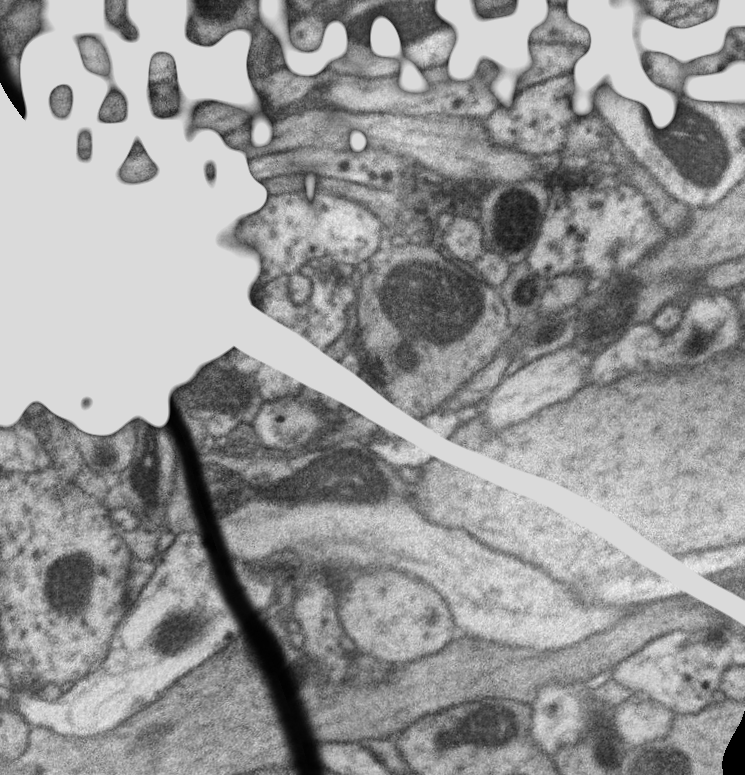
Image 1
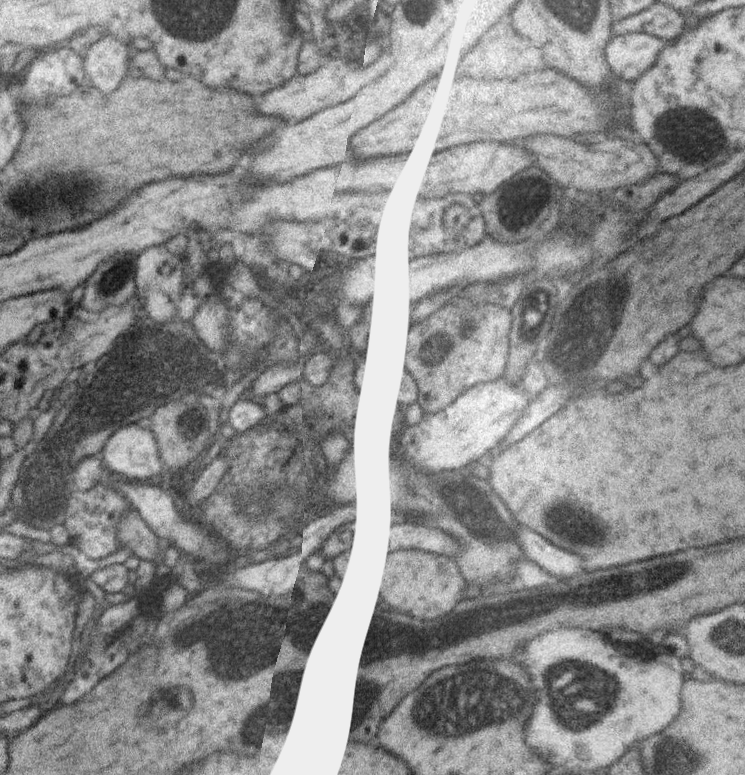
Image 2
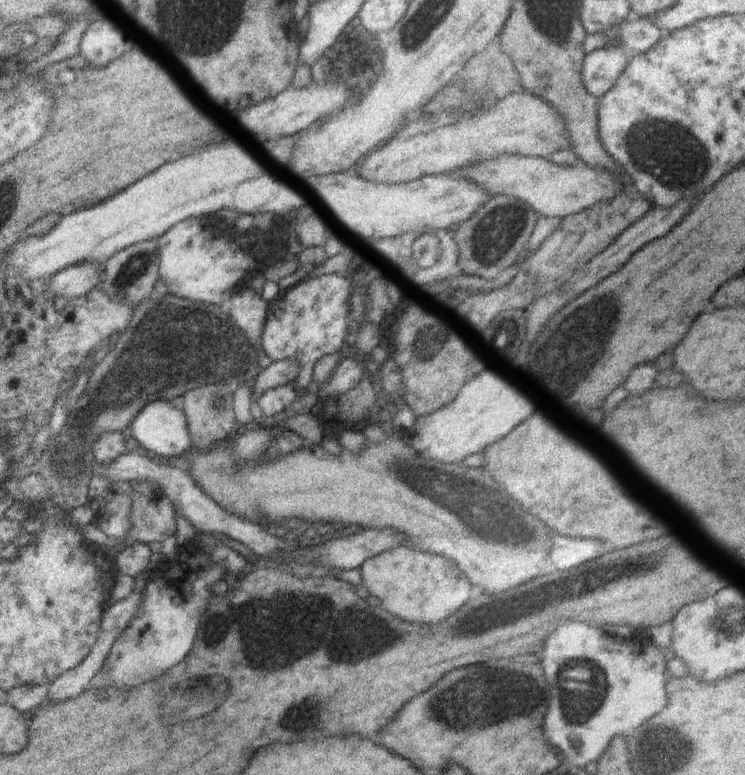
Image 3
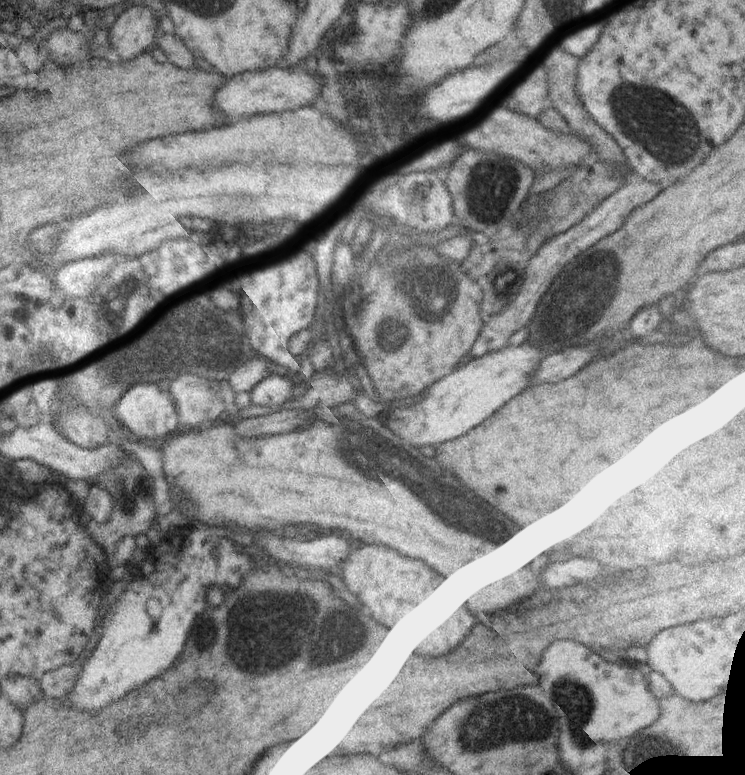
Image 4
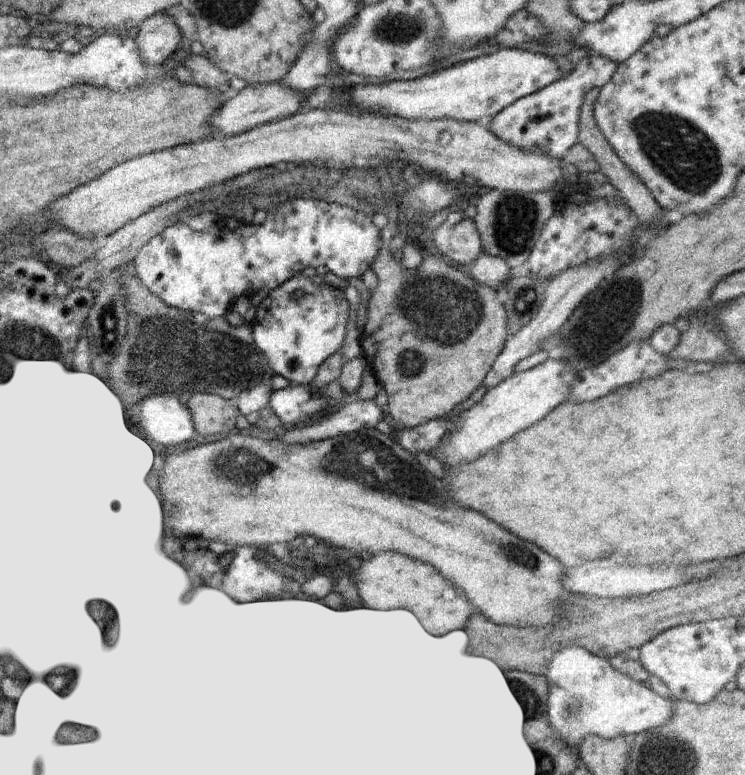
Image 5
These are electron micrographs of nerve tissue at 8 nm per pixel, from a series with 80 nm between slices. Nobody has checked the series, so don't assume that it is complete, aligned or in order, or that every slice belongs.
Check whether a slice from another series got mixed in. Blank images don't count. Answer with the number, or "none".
none

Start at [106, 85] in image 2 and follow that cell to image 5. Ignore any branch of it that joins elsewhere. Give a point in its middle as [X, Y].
[160, 36]

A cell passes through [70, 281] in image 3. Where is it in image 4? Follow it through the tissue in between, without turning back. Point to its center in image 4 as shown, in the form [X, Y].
[73, 280]

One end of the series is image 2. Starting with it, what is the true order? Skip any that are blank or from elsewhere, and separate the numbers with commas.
2, 3, 4, 5, 1

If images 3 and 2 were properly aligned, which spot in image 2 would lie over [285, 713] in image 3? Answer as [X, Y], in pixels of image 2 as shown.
[242, 725]

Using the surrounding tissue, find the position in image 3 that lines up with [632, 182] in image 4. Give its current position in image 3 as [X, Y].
[642, 218]

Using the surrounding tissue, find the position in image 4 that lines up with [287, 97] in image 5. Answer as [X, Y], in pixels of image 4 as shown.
[274, 88]

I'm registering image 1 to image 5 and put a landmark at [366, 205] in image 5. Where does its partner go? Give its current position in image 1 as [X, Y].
[362, 199]

